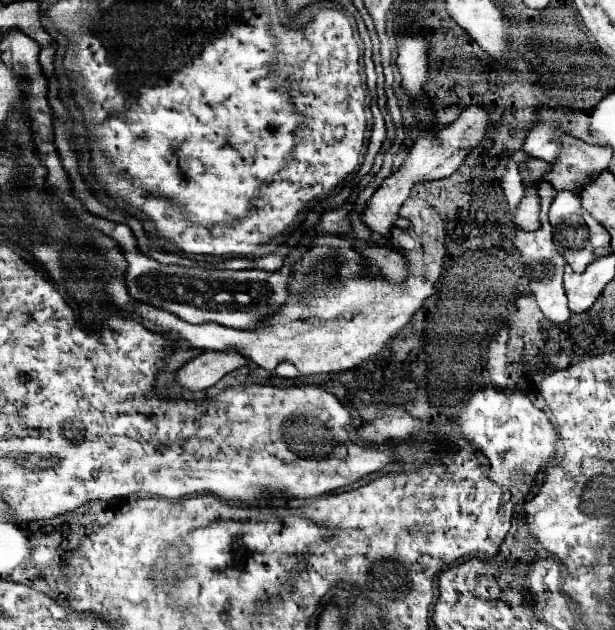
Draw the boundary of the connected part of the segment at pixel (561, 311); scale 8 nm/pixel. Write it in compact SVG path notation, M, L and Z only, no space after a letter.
M539 180L535 182L535 188L537 188L537 194L541 198L541 212L539 212L539 222L541 222L541 228L535 230L535 232L525 232L525 230L517 230L513 232L511 240L513 240L513 246L519 250L521 254L521 262L525 264L525 270L531 278L529 286L531 286L531 292L535 294L537 298L537 304L541 308L541 312L555 324L563 324L569 320L569 306L567 306L567 296L565 296L565 290L563 290L563 266L565 266L565 258L555 250L555 244L553 244L553 234L551 234L551 224L547 220L547 212L549 212L549 206L557 194L557 190L545 182L545 180Z

